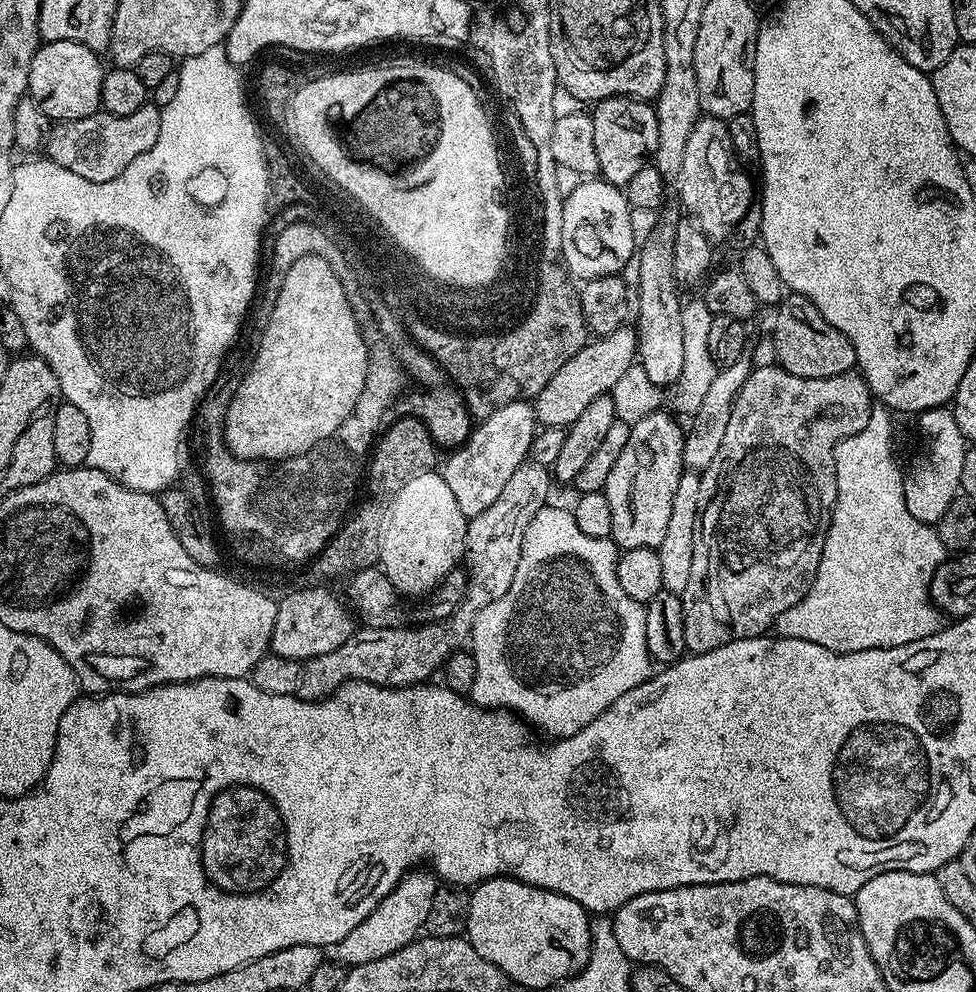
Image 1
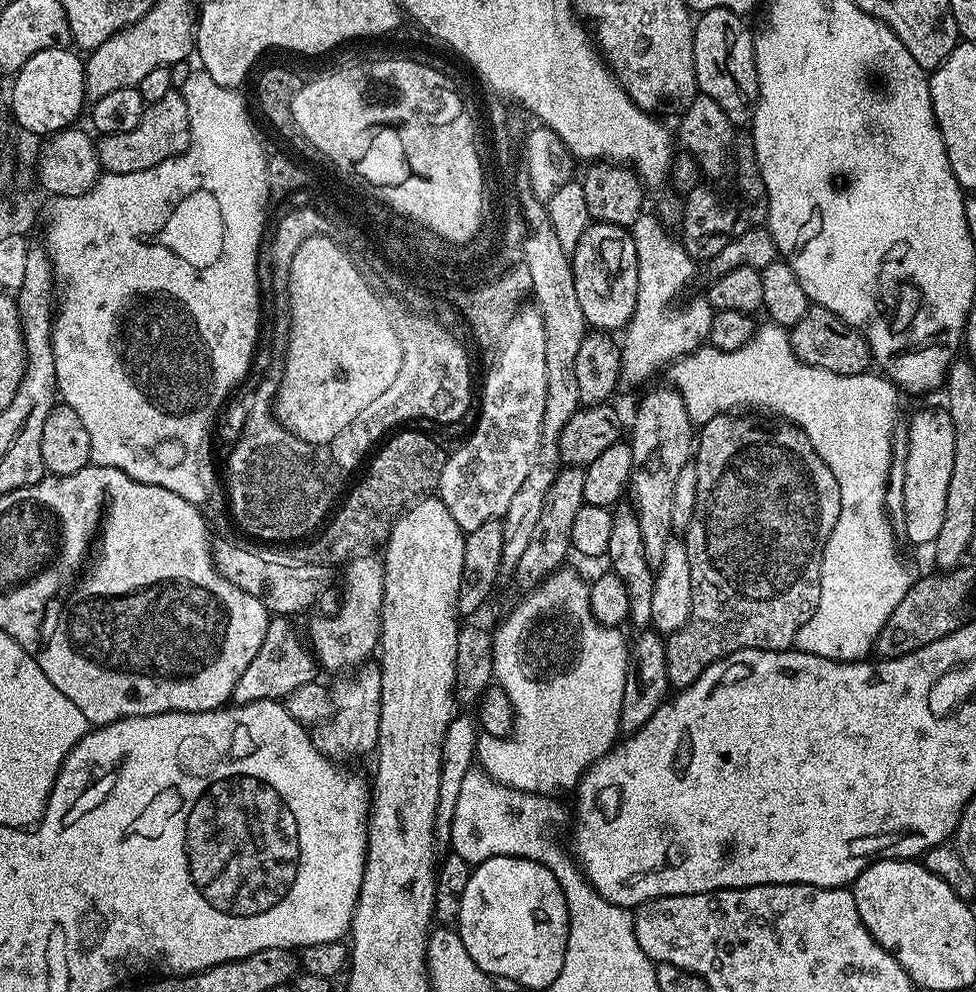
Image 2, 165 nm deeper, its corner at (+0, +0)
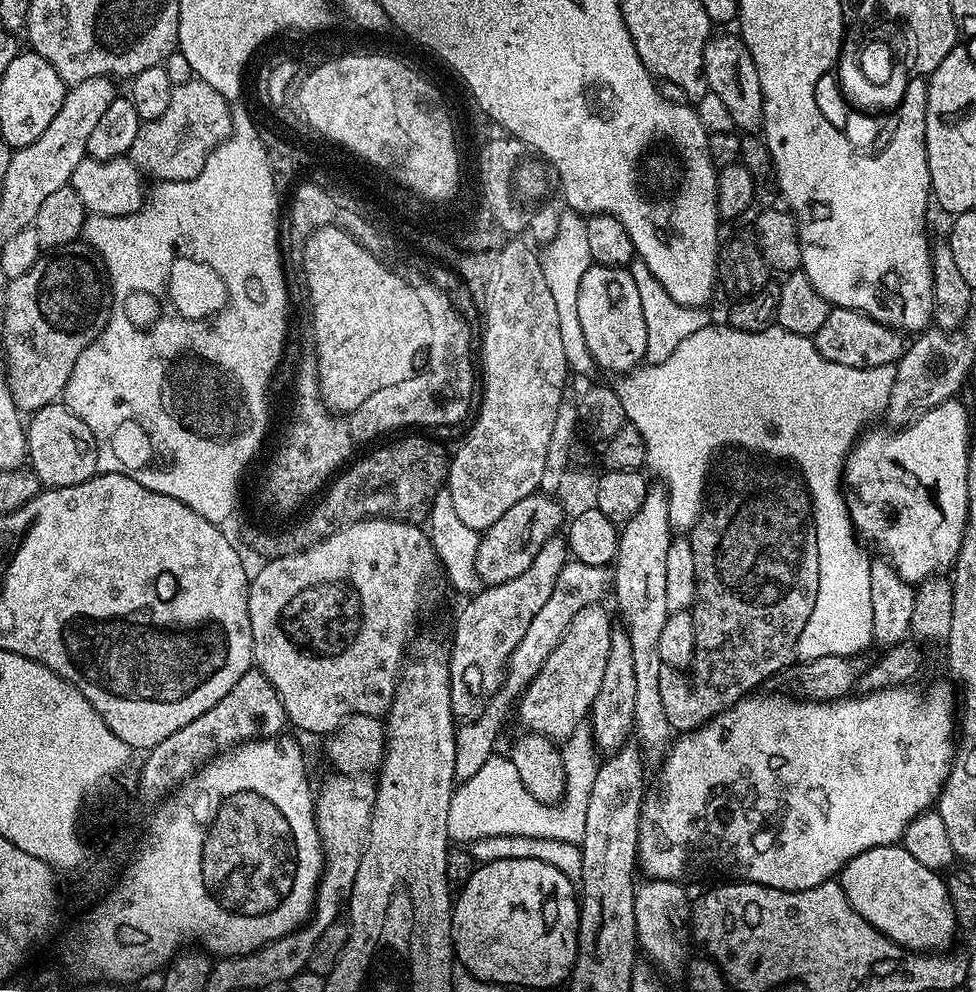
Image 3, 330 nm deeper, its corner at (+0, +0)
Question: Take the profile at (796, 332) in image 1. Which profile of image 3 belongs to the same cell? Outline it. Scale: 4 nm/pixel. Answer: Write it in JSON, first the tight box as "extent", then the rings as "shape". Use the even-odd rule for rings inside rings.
{"extent":[814,307,906,368],"shape":[[[833,307],[828,313],[826,322],[822,322],[822,330],[816,332],[814,339],[818,354],[822,354],[822,358],[838,362],[838,366],[855,368],[896,365],[906,347],[905,333],[898,331],[897,328],[887,328],[874,318],[849,308]]]}

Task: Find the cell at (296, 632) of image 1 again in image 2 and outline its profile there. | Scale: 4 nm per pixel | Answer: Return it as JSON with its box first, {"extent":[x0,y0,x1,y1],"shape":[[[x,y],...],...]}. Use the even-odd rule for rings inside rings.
{"extent":[232,615,318,704],"shape":[[[273,615],[266,626],[266,638],[262,638],[262,646],[258,654],[246,666],[242,678],[238,678],[238,686],[232,691],[232,704],[249,704],[259,700],[280,700],[298,686],[306,686],[311,680],[317,679],[318,665],[309,645],[296,633],[293,621],[287,616]]]}

